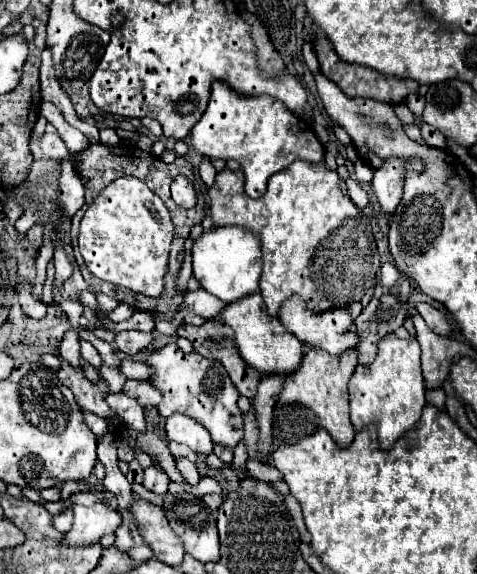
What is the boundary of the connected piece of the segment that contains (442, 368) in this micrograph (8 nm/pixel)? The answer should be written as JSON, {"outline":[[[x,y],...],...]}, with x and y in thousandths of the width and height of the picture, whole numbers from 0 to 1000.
{"outline":[[[864,554],[872,589],[885,603],[885,652],[897,676],[918,676],[943,648],[948,624],[964,617],[964,596],[918,585],[885,554]]]}

